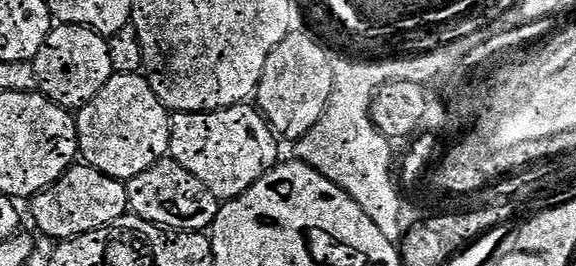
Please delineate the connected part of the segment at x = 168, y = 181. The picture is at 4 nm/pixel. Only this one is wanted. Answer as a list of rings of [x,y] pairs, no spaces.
[[[172,159],[156,161],[147,171],[135,175],[126,184],[132,216],[142,217],[152,225],[178,231],[205,231],[212,226],[222,202],[187,167]]]

